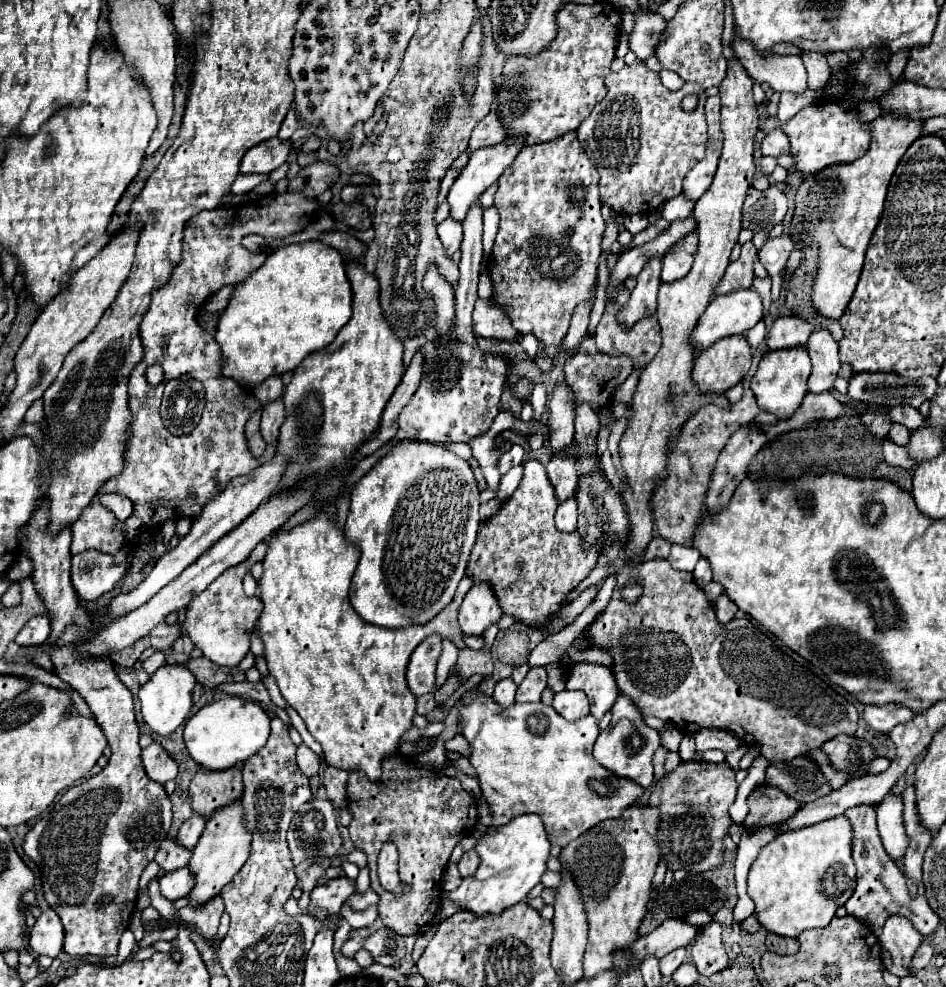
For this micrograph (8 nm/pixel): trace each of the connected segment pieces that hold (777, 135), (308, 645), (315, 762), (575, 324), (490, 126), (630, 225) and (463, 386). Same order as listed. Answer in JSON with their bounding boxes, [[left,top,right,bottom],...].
[[762,128,794,160],[258,516,472,782],[296,746,320,778],[562,304,592,350],[468,110,504,154],[624,214,648,234],[398,338,506,442]]

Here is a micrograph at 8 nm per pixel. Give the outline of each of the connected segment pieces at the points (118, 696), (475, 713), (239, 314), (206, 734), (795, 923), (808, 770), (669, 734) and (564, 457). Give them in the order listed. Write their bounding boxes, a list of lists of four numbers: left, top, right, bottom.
[[24,648,172,956],[462,690,644,848],[216,240,352,388],[184,696,270,772],[748,816,854,938],[766,756,834,804],[660,726,682,752],[546,450,578,504]]

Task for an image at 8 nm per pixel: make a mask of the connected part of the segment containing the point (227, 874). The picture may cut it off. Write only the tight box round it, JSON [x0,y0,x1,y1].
[186,802,250,910]

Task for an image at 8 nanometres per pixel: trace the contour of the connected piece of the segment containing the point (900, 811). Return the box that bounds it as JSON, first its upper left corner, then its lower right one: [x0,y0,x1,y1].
[876,792,908,862]

